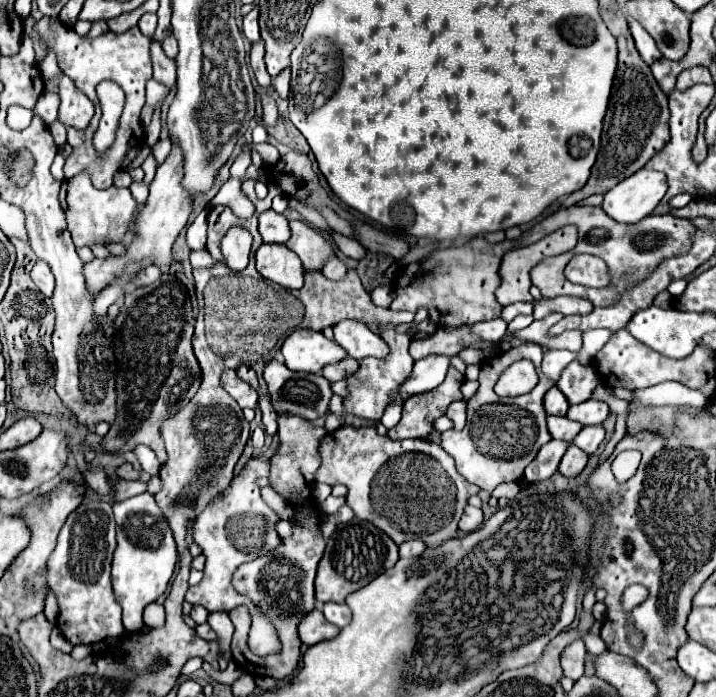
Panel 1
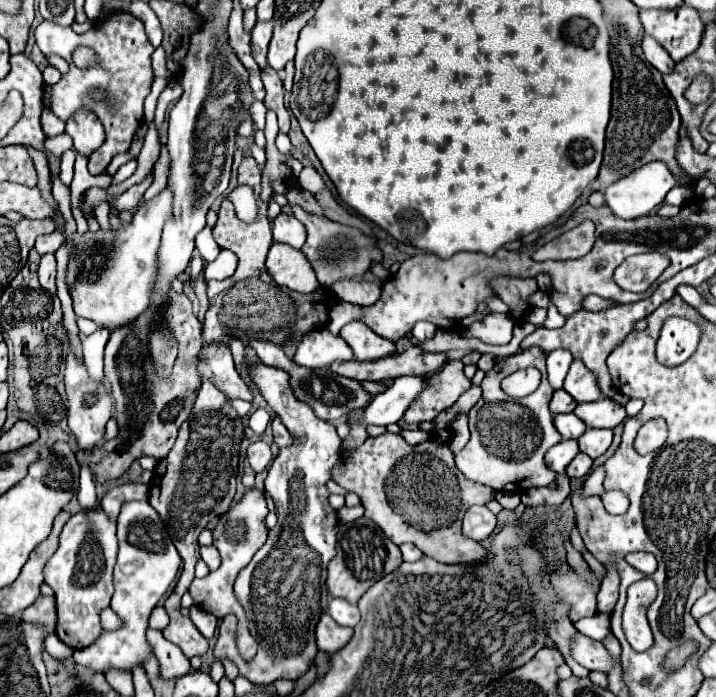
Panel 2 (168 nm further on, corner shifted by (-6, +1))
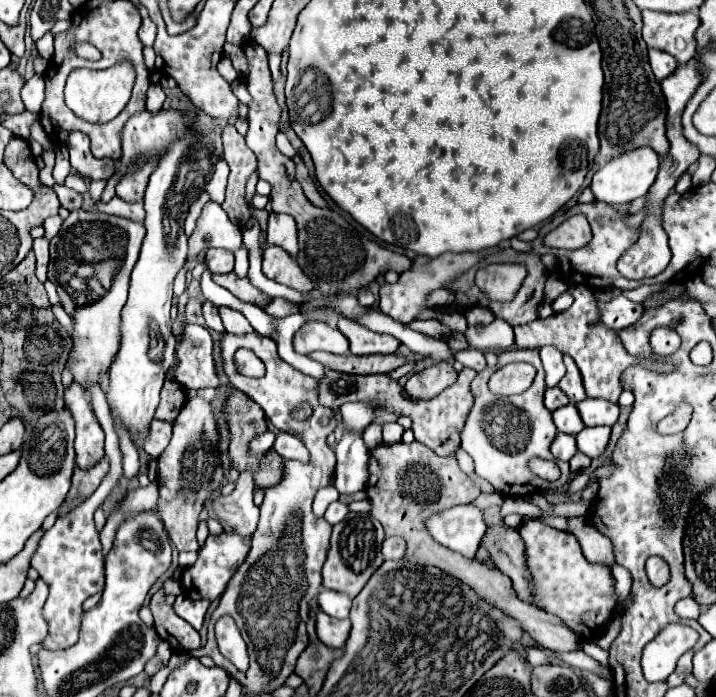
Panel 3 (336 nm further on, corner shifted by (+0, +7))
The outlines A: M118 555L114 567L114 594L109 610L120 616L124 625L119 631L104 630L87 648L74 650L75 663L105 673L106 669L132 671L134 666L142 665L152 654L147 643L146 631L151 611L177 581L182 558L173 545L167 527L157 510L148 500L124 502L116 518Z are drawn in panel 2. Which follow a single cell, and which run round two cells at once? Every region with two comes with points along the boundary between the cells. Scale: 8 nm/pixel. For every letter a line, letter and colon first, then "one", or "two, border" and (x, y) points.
A: one

